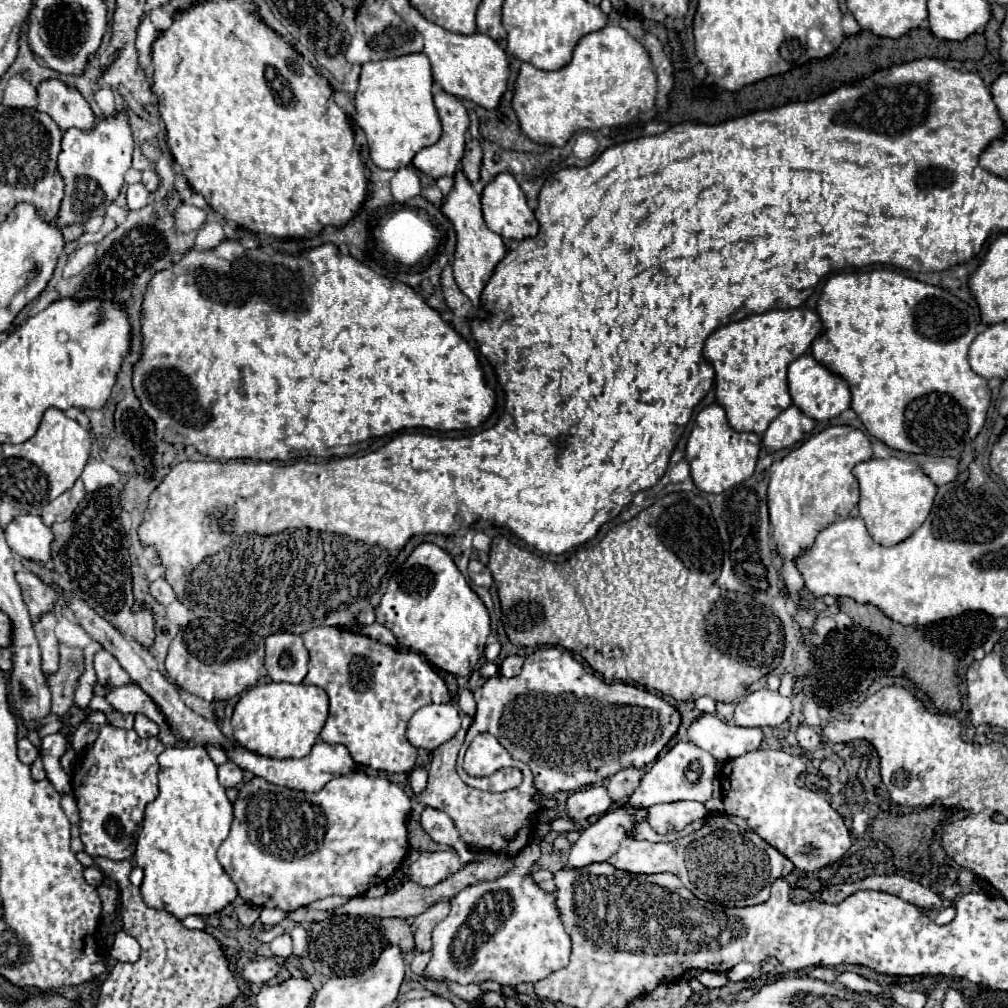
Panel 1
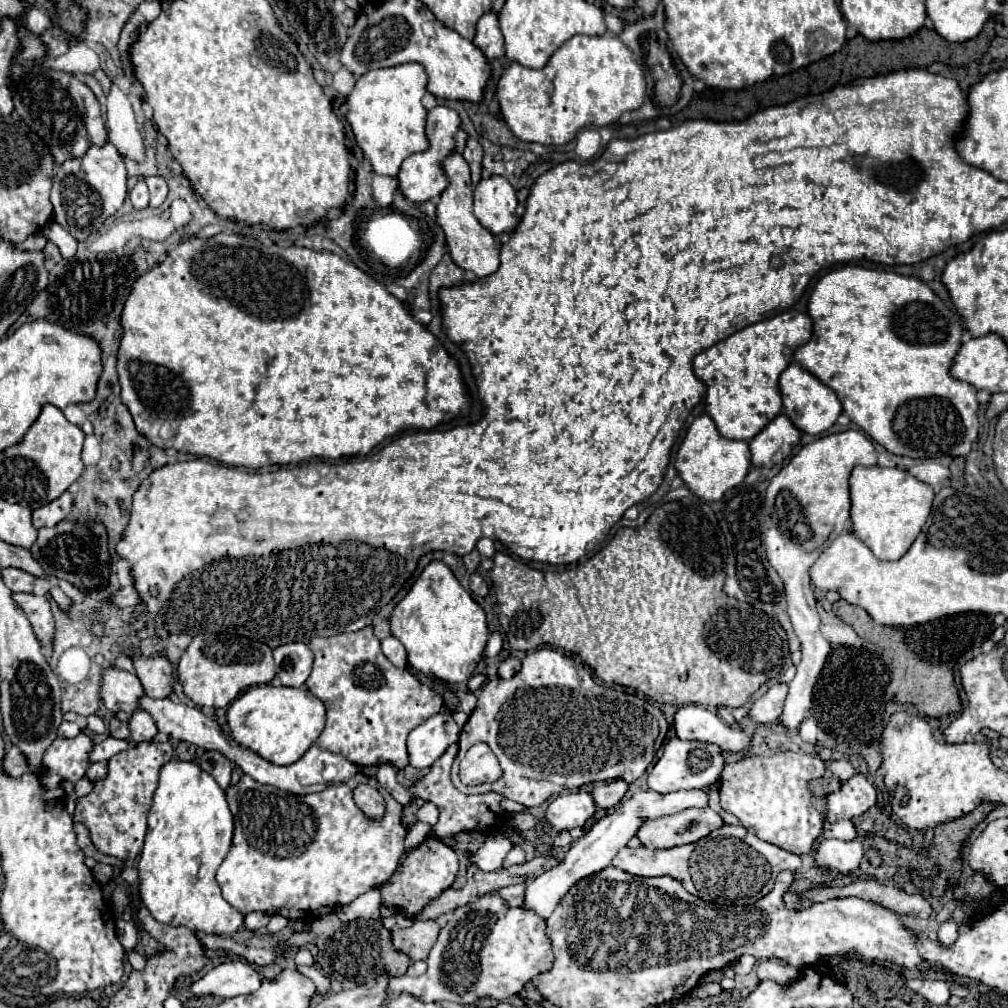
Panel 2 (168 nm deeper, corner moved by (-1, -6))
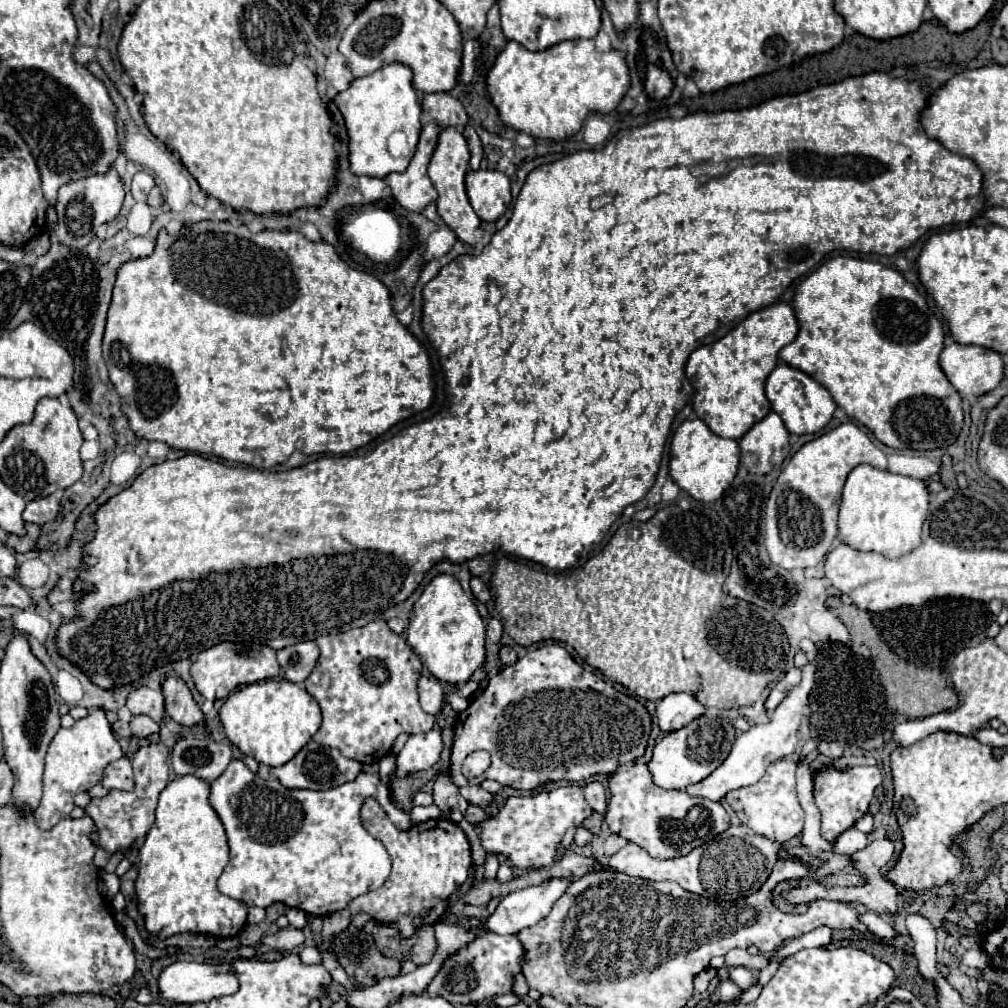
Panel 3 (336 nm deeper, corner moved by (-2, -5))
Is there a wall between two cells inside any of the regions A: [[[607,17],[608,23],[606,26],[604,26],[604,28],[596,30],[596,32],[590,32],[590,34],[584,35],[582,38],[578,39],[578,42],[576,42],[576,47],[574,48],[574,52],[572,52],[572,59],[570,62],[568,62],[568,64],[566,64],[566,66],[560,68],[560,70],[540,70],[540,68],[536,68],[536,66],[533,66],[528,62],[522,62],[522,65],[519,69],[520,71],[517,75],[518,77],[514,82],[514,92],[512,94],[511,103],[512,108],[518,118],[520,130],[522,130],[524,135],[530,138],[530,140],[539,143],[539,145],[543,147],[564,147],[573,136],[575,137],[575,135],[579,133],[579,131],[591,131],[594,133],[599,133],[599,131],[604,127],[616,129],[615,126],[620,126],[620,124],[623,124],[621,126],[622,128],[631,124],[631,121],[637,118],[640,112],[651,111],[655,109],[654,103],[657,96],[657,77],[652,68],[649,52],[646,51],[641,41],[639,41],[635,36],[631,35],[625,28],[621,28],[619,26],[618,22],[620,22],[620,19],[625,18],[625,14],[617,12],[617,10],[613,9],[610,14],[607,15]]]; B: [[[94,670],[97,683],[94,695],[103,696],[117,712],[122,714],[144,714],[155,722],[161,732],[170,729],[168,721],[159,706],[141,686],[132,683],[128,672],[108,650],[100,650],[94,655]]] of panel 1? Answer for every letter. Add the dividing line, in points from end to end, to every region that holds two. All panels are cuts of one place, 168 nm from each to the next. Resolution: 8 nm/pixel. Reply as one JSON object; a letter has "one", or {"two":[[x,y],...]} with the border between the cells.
{"A":"one","B":{"two":[[97,683],[99,682],[108,688],[131,683]]}}

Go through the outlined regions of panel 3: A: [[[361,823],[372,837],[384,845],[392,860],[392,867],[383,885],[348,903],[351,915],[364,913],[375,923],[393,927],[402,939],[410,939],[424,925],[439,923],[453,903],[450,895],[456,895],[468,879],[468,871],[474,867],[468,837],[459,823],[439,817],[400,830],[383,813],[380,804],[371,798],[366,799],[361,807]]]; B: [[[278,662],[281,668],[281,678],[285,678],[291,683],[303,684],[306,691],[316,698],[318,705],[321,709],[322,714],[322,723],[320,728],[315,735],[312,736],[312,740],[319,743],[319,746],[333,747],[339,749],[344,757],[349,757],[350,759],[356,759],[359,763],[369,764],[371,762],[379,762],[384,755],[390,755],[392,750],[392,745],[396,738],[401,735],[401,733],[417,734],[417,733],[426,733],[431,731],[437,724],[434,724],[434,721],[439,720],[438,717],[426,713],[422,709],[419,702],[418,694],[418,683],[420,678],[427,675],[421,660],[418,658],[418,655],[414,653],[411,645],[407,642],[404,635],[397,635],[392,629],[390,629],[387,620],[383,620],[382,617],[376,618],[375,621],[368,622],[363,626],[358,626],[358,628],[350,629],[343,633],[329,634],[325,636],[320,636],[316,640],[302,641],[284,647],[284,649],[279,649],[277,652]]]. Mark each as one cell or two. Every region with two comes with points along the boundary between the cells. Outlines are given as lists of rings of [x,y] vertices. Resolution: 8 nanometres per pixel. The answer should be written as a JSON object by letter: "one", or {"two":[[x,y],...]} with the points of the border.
{"A":"one","B":{"two":[[316,640],[315,643],[319,649],[319,656],[303,683]]}}

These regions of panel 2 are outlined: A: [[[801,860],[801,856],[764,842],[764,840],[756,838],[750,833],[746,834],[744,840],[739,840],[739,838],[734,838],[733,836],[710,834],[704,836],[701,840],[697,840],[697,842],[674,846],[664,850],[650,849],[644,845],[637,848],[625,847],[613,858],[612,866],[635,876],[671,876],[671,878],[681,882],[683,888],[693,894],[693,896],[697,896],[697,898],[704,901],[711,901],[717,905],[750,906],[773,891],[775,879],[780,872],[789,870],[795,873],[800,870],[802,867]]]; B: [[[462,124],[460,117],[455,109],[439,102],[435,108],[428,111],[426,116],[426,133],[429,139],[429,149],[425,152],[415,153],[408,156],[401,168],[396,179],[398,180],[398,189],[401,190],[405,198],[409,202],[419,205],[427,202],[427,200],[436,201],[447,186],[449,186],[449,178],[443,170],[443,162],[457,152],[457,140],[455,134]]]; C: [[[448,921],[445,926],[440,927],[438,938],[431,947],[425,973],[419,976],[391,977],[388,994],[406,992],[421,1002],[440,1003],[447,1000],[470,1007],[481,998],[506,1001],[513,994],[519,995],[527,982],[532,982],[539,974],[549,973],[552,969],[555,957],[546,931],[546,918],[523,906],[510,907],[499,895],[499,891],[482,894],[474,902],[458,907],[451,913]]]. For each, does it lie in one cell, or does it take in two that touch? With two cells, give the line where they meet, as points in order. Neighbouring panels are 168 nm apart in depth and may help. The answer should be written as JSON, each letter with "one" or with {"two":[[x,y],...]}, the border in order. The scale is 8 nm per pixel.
{"A":"one","B":"one","C":"one"}

